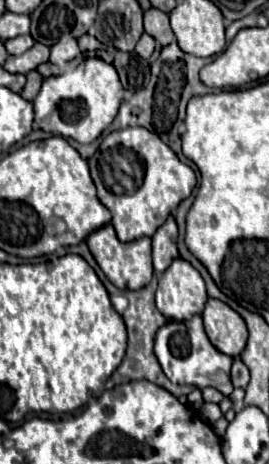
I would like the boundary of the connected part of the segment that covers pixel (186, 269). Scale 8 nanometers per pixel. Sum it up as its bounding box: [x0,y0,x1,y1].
[155,257,207,321]

